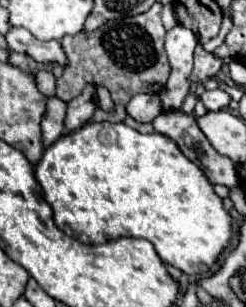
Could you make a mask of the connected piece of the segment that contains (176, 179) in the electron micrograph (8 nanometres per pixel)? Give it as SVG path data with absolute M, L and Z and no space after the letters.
M90 122L50 144L36 164L34 176L42 188L44 200L52 206L56 226L84 244L102 244L120 236L146 238L166 264L186 274L206 272L228 246L230 214L222 208L222 200L212 192L212 184L202 170L186 160L170 138L158 132L140 134L124 122Z

